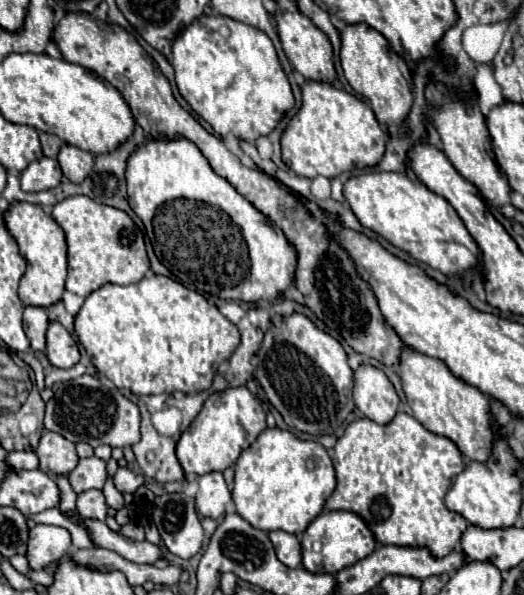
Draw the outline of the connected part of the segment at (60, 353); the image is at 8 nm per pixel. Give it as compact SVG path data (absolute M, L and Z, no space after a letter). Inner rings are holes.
M50 322L46 332L46 356L52 366L70 368L80 360L78 346L66 328L58 322Z

